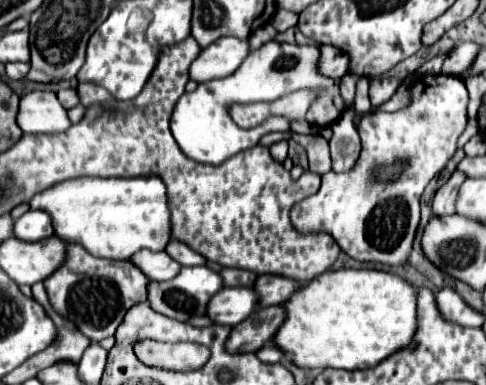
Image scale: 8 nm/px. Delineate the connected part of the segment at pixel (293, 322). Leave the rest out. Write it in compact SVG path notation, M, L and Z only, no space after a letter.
M339 269L325 271L299 289L287 303L287 321L275 335L275 345L293 355L297 367L333 367L333 369L371 369L383 359L409 347L417 331L417 289L399 275L375 269Z

